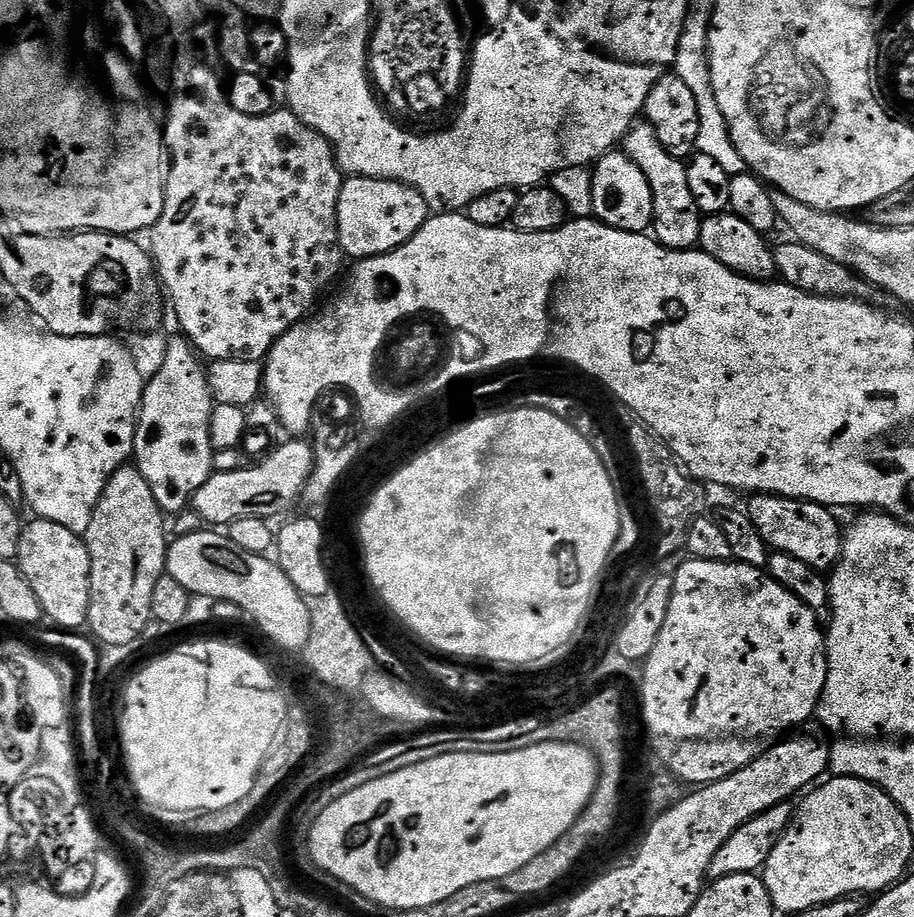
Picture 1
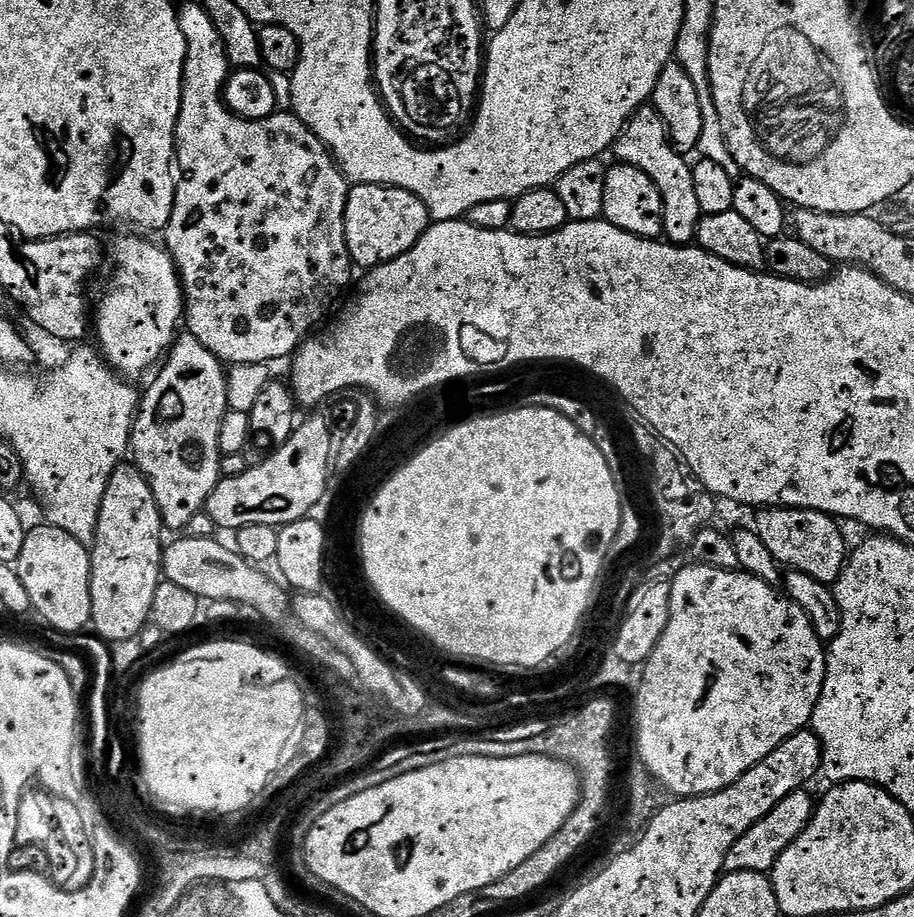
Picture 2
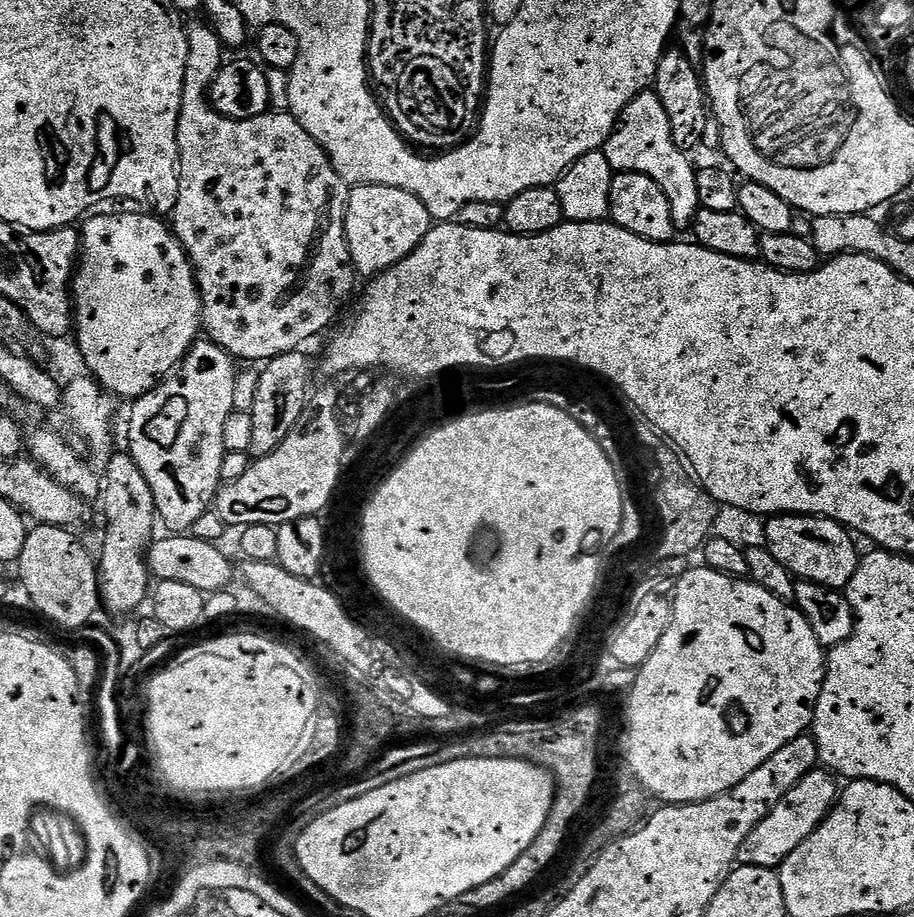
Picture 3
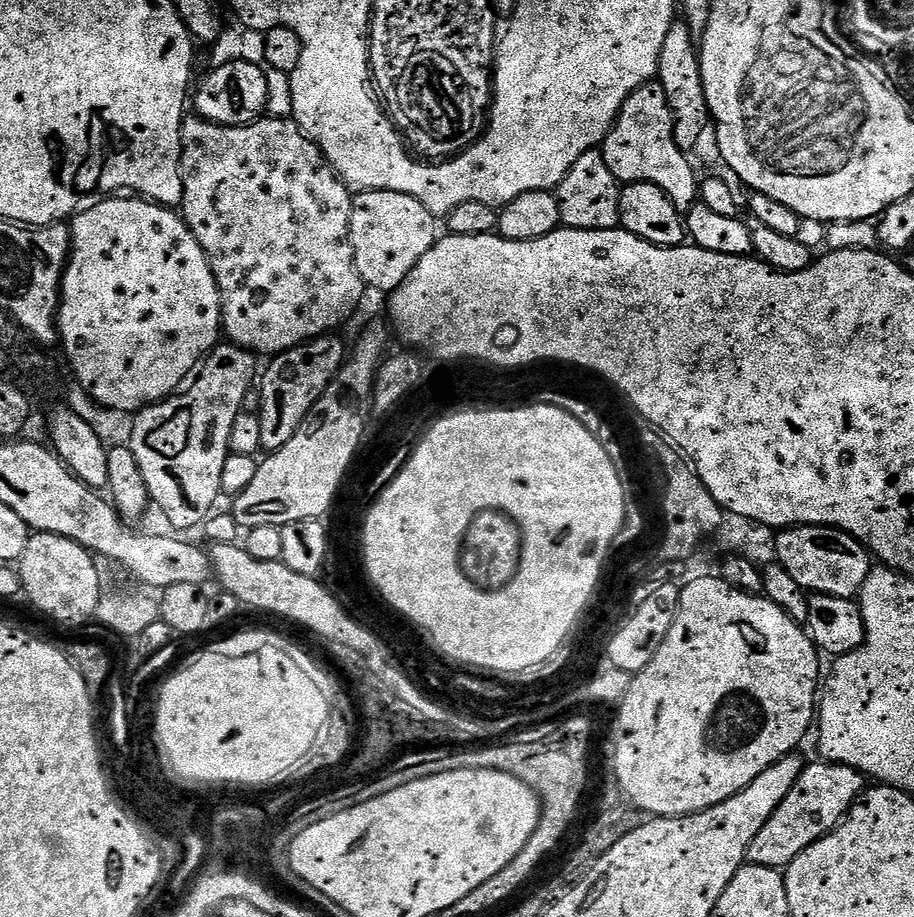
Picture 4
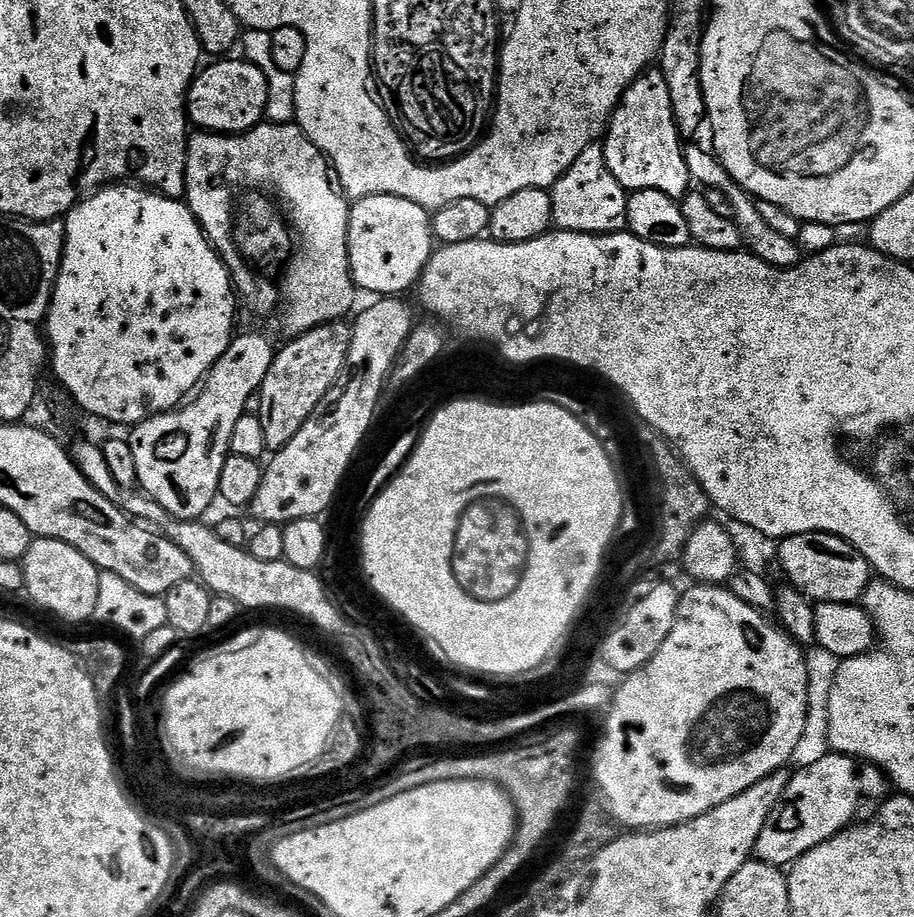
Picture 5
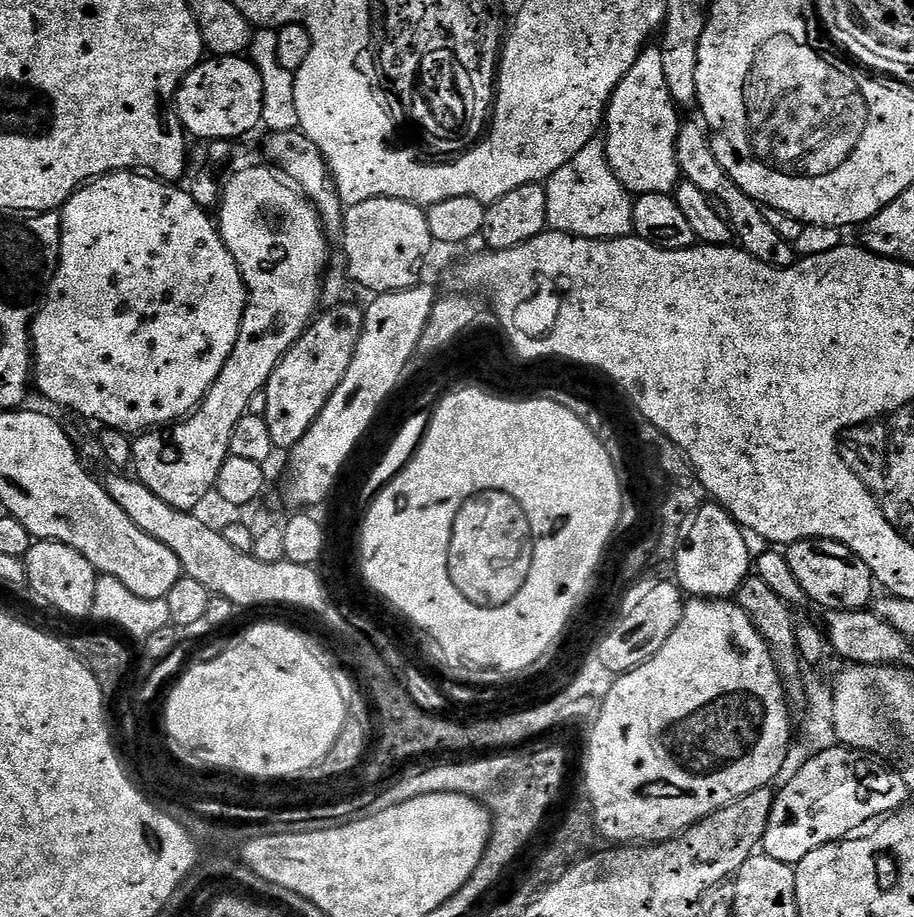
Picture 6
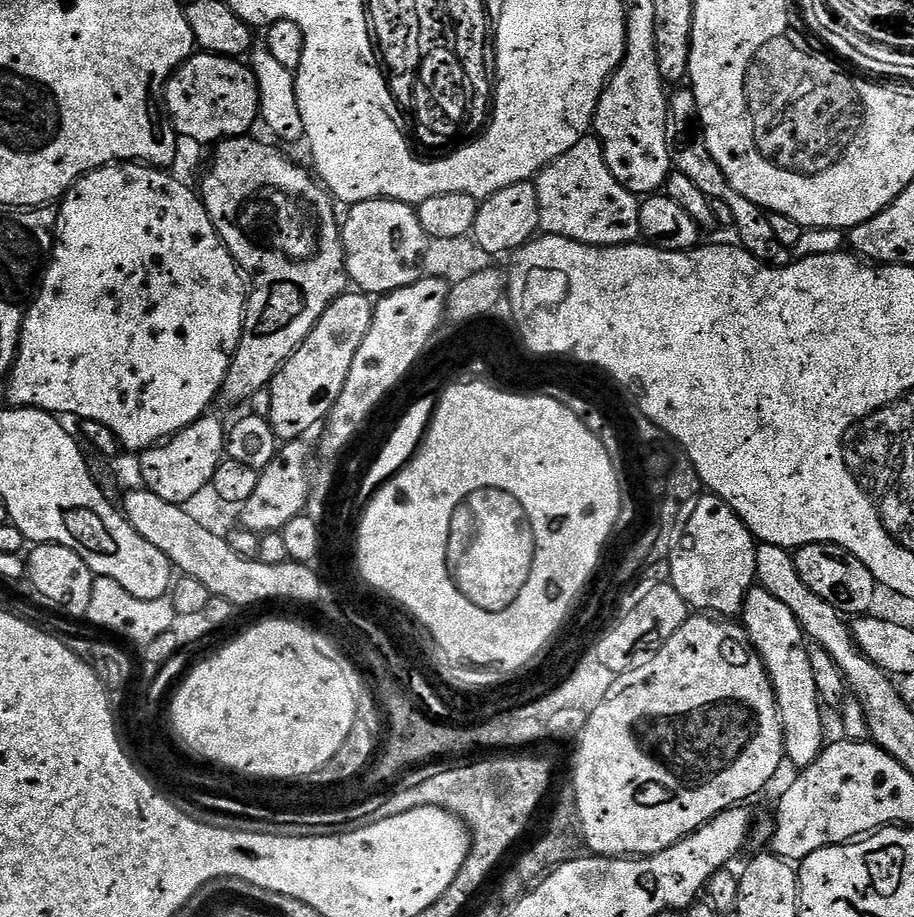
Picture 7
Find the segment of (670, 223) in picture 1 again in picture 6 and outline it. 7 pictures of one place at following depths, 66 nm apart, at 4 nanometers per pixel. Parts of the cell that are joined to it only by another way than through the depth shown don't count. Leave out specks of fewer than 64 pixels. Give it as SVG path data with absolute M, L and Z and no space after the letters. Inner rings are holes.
M645 47L626 78L618 82L606 113L608 162L618 182L630 193L642 196L675 193L682 179L676 161L676 139L682 123L679 114L666 86L659 47Z

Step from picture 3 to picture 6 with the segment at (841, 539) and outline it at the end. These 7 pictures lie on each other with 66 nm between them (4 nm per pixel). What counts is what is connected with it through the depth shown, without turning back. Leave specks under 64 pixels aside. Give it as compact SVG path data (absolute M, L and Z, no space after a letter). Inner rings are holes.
M799 540L787 545L790 571L802 586L805 597L828 612L867 609L873 603L874 581L870 566L837 540Z

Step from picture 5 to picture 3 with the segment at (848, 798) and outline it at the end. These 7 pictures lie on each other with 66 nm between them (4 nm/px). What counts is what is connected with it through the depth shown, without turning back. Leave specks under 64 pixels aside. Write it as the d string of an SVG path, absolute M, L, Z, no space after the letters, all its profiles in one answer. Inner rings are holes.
M827 770L806 774L806 778L802 778L802 782L791 788L786 798L770 810L768 817L750 830L746 842L740 847L739 863L779 869L780 863L794 854L794 850L798 850L798 846L802 846L802 842L806 842L806 838L810 838L810 834L814 834L814 830L818 830L821 822L831 814L838 799L836 783L837 777Z

